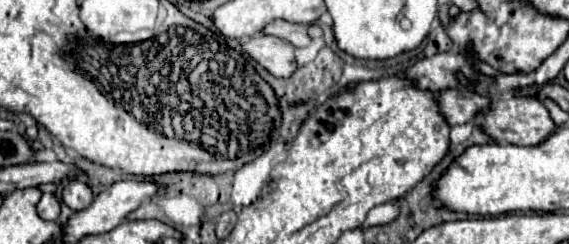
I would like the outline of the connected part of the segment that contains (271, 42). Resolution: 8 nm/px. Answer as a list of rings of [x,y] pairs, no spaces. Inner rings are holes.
[[[259,34],[259,36],[243,42],[241,46],[253,60],[257,60],[273,76],[289,78],[297,68],[295,48],[281,38]]]

